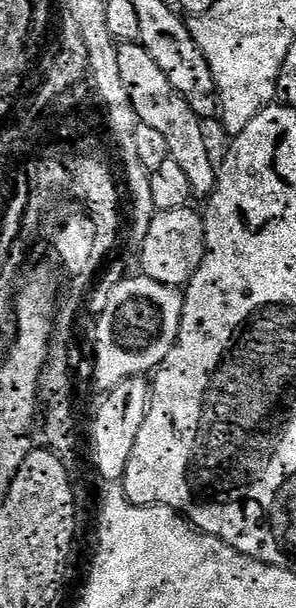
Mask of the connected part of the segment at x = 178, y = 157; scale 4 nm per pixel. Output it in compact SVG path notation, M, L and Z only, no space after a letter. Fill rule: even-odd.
M137 42L118 45L117 56L119 73L140 123L150 126L165 141L165 146L169 149L168 157L175 164L179 164L183 172L187 172L190 191L194 195L212 195L217 185L219 170L215 165L215 158L213 162L212 156L209 155L209 146L205 143L204 132L201 131L202 119L189 107L185 97L175 92L171 80L167 80L167 76L159 72L159 64L155 64L155 60L151 60L149 53Z

